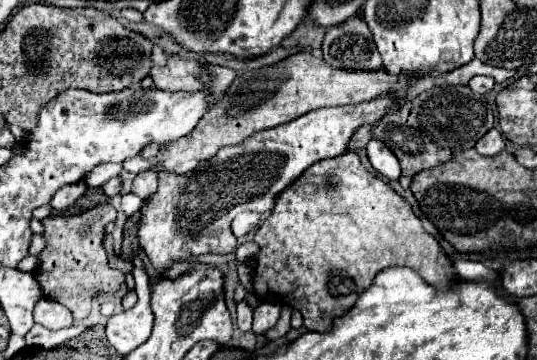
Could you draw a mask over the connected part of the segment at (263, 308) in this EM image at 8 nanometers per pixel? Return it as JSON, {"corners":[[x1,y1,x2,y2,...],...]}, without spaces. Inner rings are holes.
{"corners":[[260,303,256,309,254,309,254,327,252,327,252,331,254,333,264,333,266,329,270,329,270,327,274,327,276,325,276,321,280,319,280,311,282,311,282,307,280,305,276,305,276,303]]}

